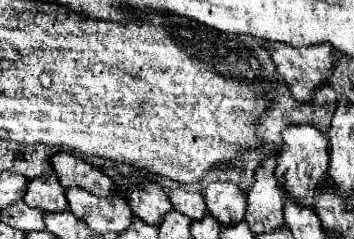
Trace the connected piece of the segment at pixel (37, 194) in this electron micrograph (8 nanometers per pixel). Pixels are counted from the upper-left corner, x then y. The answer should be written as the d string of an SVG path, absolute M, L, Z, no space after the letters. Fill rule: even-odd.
M39 176L29 182L27 194L23 196L25 204L31 208L39 208L43 212L63 212L67 210L65 188L57 180L57 176Z

